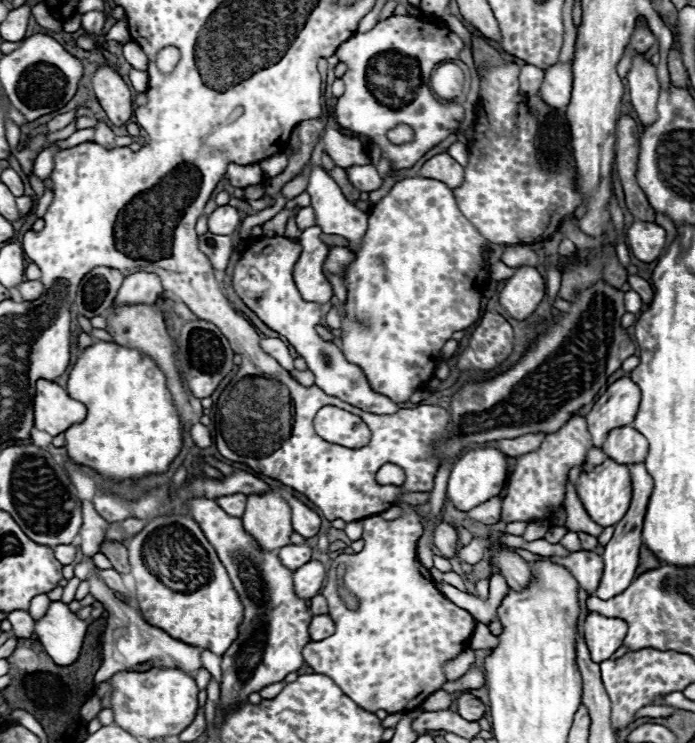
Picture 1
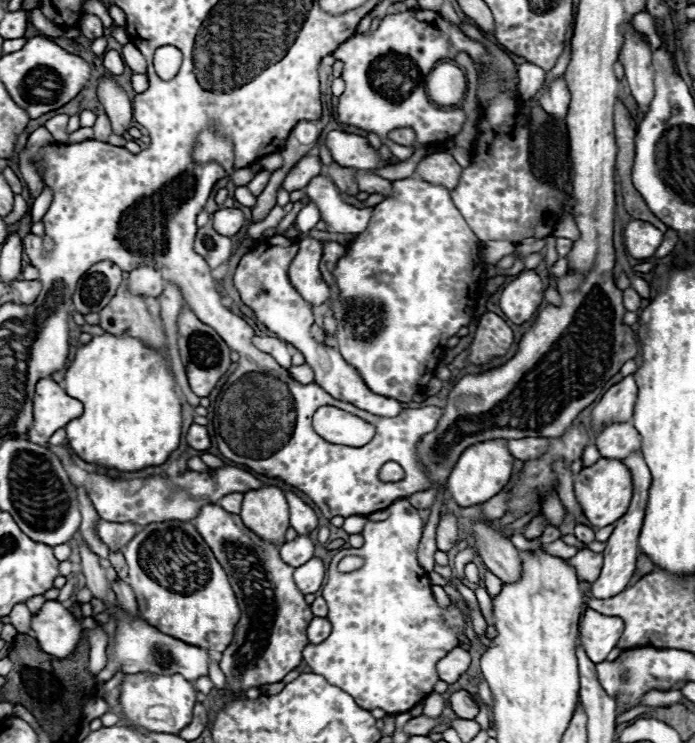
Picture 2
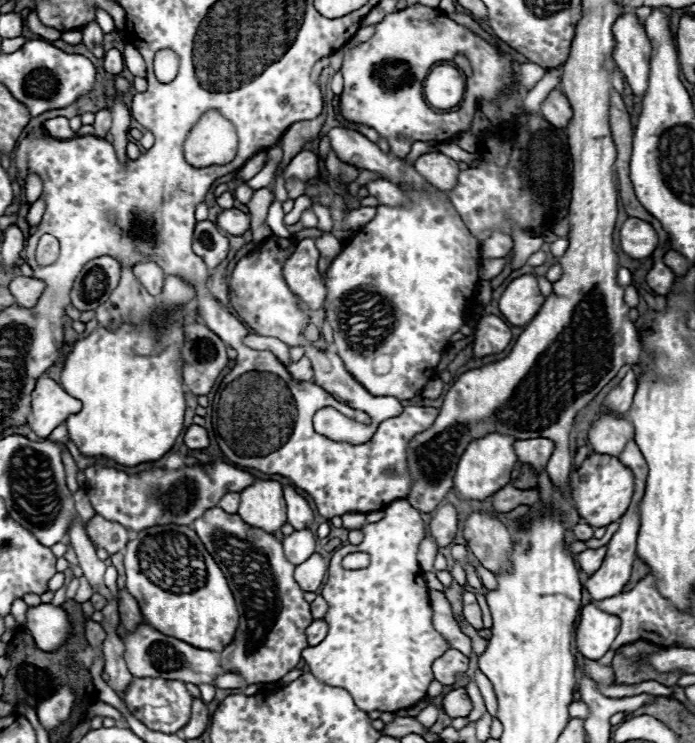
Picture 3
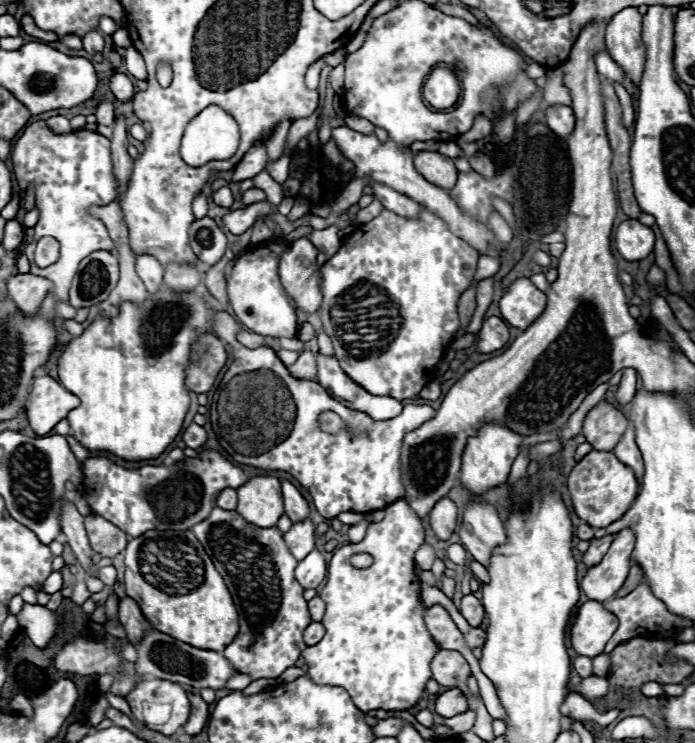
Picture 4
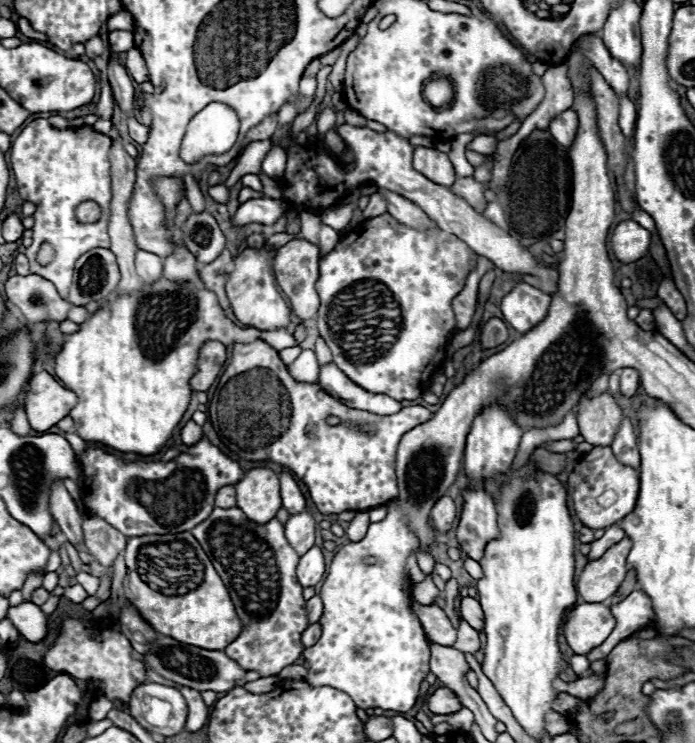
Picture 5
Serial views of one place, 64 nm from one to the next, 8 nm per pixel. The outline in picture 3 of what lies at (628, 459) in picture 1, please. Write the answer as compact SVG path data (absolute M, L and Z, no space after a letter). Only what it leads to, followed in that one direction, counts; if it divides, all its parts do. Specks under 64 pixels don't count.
M600 414L588 432L588 442L594 450L608 456L620 456L630 440L634 440L634 426L612 414Z

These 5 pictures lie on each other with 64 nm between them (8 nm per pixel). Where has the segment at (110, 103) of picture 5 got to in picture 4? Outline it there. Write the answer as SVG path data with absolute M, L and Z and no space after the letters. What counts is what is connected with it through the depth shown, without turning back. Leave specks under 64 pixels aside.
M102 102L96 110L96 122L102 126L112 126L114 122L114 106L110 102Z

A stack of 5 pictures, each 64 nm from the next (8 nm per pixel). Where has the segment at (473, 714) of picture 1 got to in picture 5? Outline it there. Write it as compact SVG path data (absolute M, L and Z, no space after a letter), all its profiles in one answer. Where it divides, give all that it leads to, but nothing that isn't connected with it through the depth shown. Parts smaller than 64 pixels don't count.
M438 688L434 690L434 694L428 698L428 708L432 714L454 714L462 708L458 696L448 690L448 688Z

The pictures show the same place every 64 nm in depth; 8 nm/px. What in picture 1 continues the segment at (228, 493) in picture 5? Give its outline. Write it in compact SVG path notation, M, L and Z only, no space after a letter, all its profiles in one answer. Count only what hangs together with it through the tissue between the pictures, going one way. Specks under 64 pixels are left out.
M232 494L232 496L220 496L220 498L216 498L216 502L226 514L230 514L234 518L242 518L242 514L246 510L246 498L248 498L246 494Z

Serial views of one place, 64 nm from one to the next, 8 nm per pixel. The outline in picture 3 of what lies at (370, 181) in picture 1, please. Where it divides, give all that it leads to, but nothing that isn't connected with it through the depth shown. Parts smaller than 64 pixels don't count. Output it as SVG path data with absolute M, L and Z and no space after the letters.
M372 180L366 184L368 192L372 196L376 196L380 200L380 204L388 204L388 206L398 206L398 204L408 204L406 196L402 194L402 190L388 182L388 180Z

